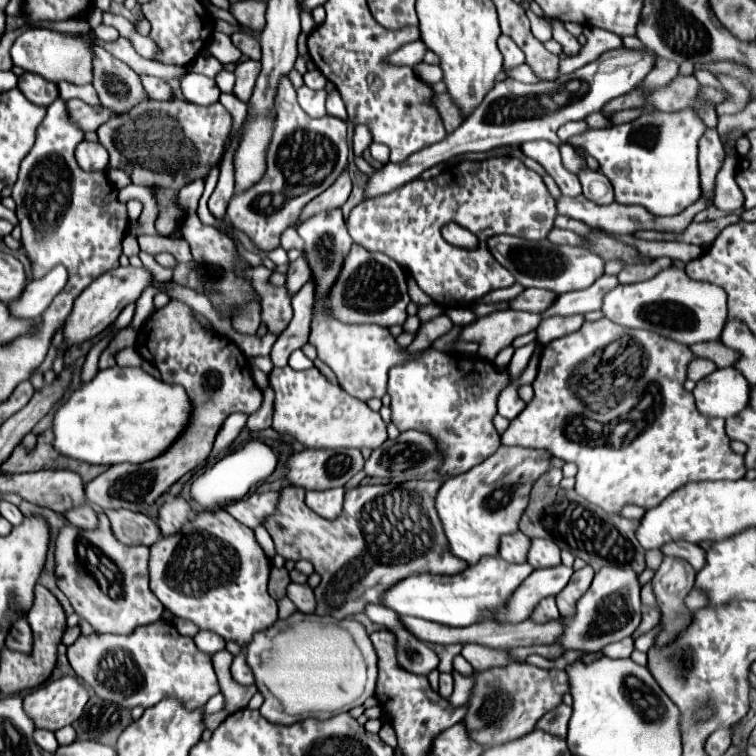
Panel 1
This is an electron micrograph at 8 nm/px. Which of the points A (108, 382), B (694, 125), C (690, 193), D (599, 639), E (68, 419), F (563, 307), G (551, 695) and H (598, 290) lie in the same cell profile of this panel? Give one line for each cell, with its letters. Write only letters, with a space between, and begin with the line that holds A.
A E
B C
D
F H
G

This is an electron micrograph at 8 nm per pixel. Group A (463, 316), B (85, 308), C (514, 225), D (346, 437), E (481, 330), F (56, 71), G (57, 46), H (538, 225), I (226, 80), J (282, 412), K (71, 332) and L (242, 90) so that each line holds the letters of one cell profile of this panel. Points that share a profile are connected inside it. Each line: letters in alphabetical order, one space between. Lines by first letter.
A
B K
C H
D J
E
F G
I
L

